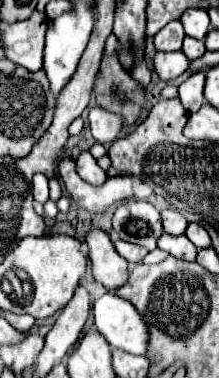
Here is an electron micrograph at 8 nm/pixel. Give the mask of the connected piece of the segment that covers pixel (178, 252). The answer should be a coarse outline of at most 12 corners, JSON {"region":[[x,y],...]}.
{"region":[[166,232],[158,248],[174,258],[196,260],[198,248],[184,234]]}

